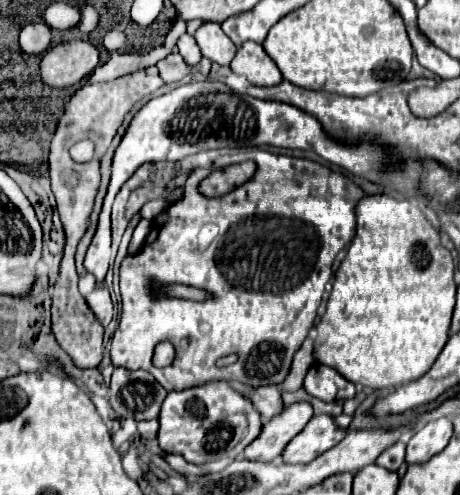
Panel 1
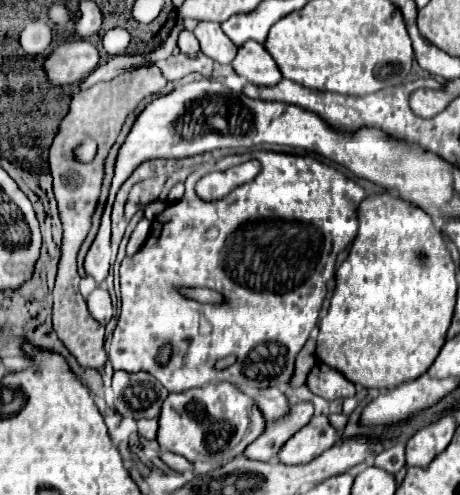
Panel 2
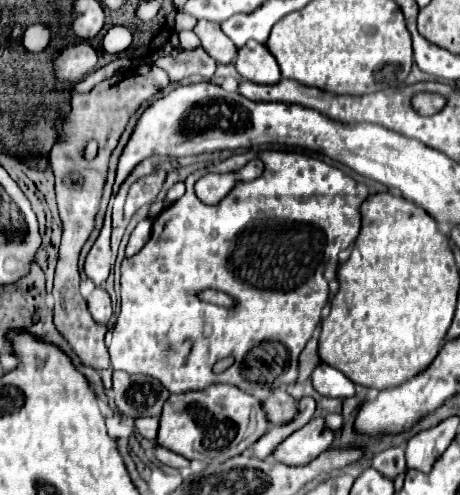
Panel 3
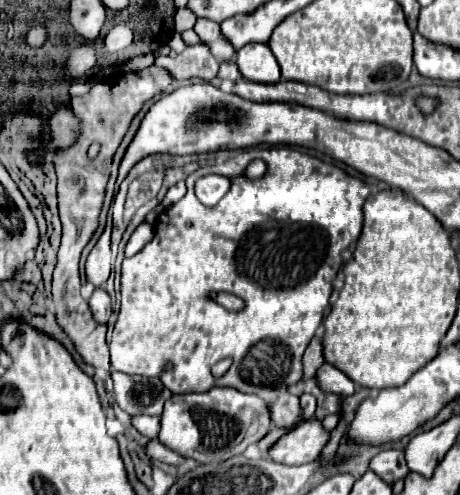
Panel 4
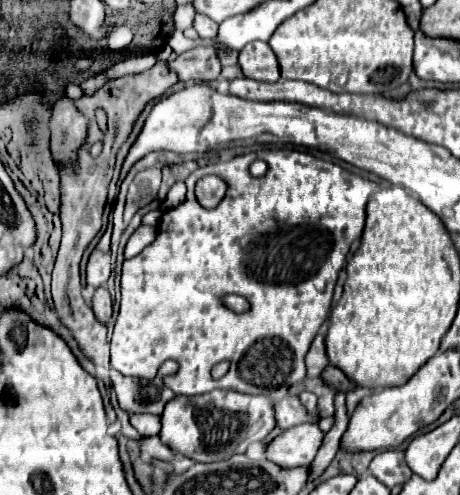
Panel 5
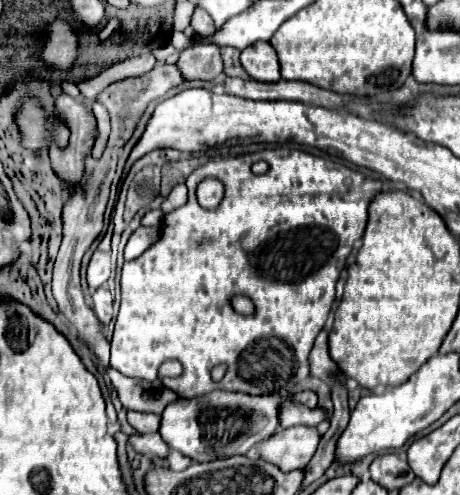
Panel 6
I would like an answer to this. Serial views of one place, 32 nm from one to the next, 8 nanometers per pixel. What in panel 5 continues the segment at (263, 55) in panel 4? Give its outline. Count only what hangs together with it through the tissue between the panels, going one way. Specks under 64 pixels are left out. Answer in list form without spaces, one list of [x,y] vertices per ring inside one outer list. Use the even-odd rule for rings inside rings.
[[[252,42],[244,50],[240,50],[240,66],[246,78],[260,82],[276,82],[280,80],[280,68],[276,54],[266,42]]]

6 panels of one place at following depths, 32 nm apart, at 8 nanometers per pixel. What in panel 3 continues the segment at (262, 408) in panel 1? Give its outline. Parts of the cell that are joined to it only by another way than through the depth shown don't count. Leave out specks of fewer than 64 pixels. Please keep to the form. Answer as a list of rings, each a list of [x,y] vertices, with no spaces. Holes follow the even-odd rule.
[[[274,390],[272,396],[264,402],[264,410],[272,424],[286,424],[288,420],[294,420],[296,404],[296,398],[292,398],[288,392]]]

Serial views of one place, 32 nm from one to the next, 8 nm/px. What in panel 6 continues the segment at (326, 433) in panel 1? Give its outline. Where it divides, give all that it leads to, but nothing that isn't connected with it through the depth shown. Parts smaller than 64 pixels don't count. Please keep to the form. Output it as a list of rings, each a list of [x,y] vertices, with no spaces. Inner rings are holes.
[[[296,426],[286,428],[262,440],[258,444],[258,452],[262,460],[276,464],[282,472],[292,472],[292,468],[304,468],[316,452],[320,442],[320,434],[316,428]]]

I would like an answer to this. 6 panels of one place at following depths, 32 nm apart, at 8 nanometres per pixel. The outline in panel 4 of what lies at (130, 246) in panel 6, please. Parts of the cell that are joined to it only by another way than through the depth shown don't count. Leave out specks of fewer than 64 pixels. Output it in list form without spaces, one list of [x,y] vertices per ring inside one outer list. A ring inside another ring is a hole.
[[[142,222],[142,224],[134,230],[134,234],[130,236],[130,240],[128,240],[128,244],[126,244],[126,258],[138,254],[138,252],[144,248],[144,244],[148,244],[148,242],[152,240],[152,236],[154,236],[154,228],[152,228],[150,224]]]

